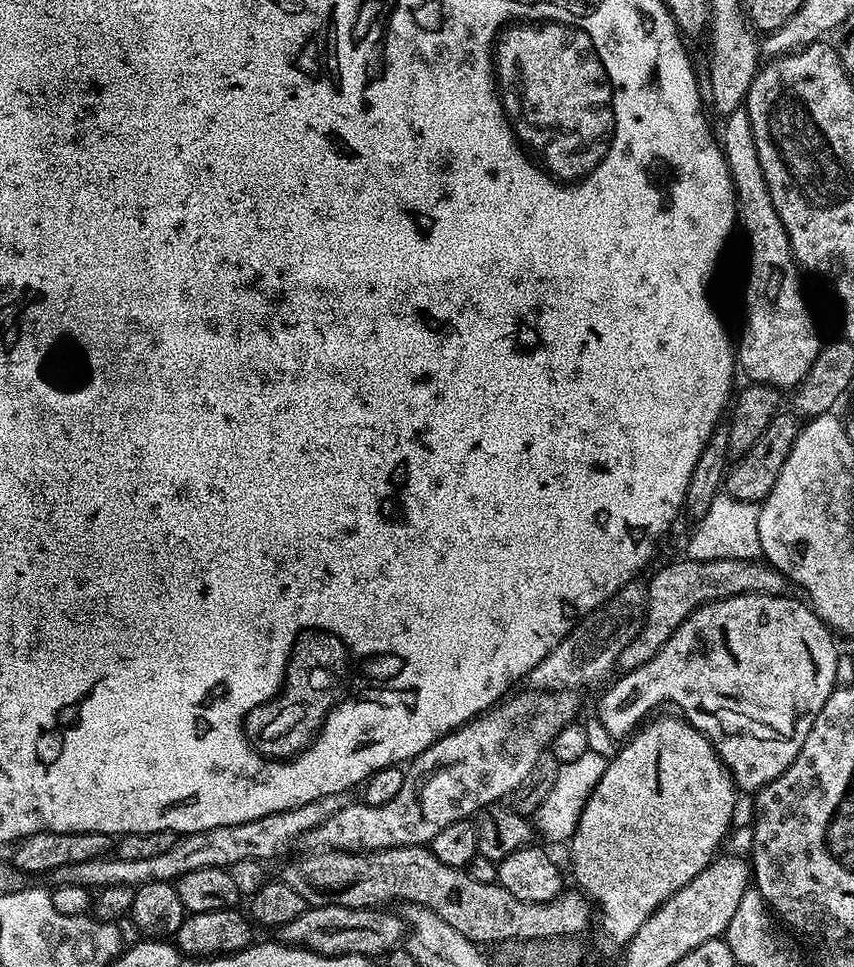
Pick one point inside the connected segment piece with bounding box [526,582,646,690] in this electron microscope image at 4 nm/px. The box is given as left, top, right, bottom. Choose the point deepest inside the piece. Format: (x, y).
(593, 646)

